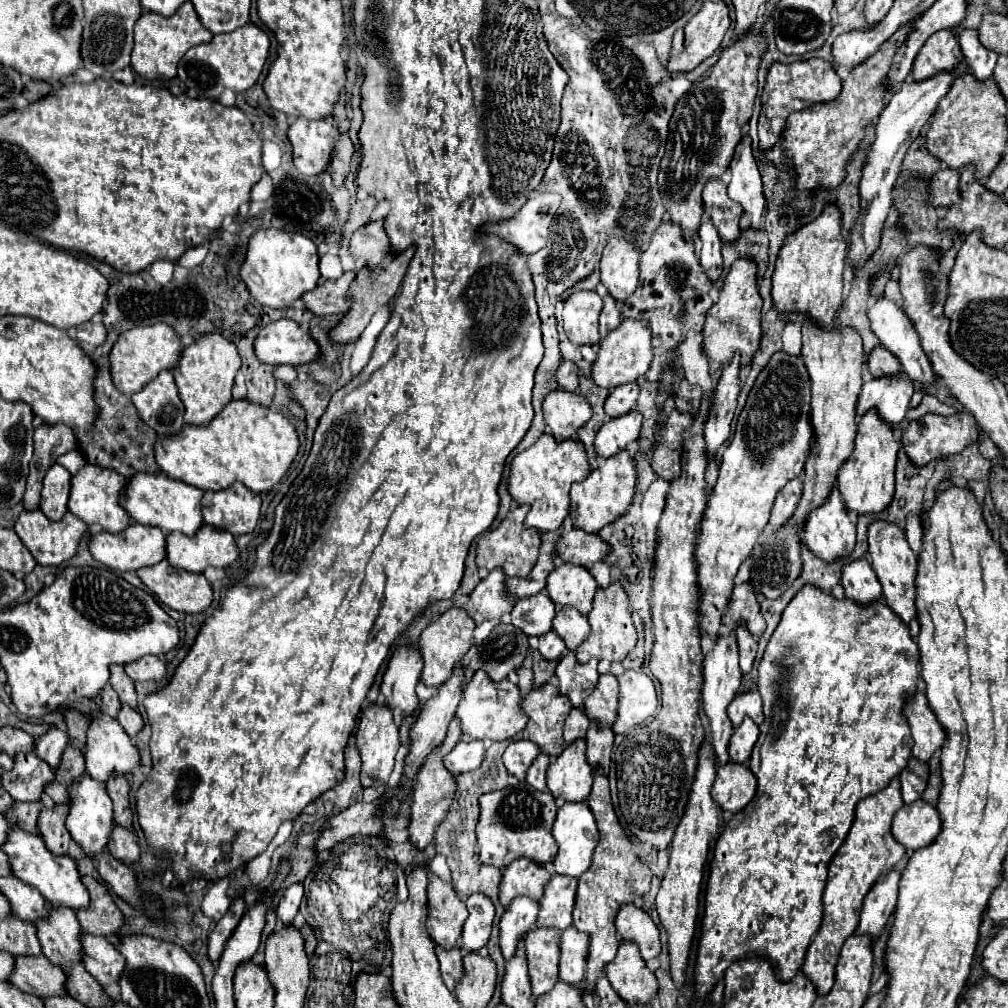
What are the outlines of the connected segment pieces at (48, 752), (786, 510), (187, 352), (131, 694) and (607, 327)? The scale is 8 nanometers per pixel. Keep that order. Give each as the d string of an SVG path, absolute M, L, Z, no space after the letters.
M51 727L39 739L35 739L33 751L53 769L57 767L57 759L61 759L61 751L67 747L67 743L69 743L67 733L63 729Z
M795 477L791 479L777 495L775 499L775 505L771 509L771 519L769 519L769 525L775 529L775 527L781 527L785 525L785 521L789 521L789 515L793 515L799 499L801 499L801 491L803 491L803 483L801 483L801 477Z
M221 333L201 335L195 339L193 345L187 345L181 351L177 367L173 369L173 377L179 389L179 397L185 405L185 423L209 423L225 407L225 403L231 401L231 387L239 367L241 359L235 345Z
M111 665L109 667L111 671L111 687L117 691L121 703L127 703L131 707L137 707L137 695L135 695L135 687L133 687L133 681L125 675L123 667L121 665Z
M609 293L603 297L603 303L605 305L603 305L603 311L601 311L601 317L599 317L599 333L601 333L601 337L605 337L609 331L613 331L613 327L617 327L623 321L619 305Z

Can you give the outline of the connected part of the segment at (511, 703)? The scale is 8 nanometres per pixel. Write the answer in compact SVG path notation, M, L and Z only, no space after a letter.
M475 671L471 681L465 687L463 699L457 707L455 717L461 723L461 733L471 737L471 739L491 739L491 741L503 741L511 739L517 733L521 733L527 725L527 715L519 707L521 697L519 697L519 687L513 685L511 681L493 681L485 671Z

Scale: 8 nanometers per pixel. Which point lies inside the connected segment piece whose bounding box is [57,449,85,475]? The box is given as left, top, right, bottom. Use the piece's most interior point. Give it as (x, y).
(73, 460)

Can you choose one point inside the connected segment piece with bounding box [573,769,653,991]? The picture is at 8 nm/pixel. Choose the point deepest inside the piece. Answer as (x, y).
(616, 876)

